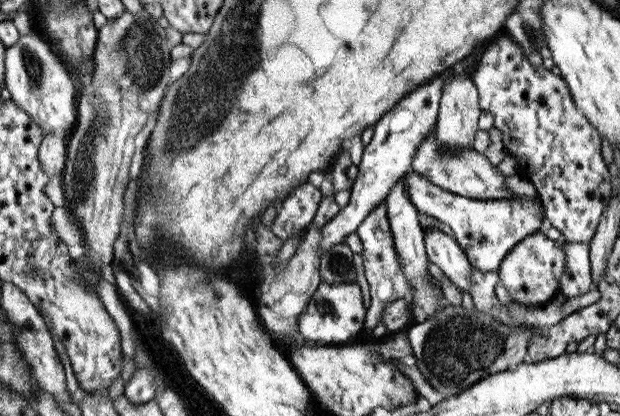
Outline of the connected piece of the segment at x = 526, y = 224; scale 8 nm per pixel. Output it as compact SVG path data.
M409 170L404 174L406 180L406 190L413 206L423 215L423 217L438 220L438 222L446 227L457 243L464 250L467 259L473 268L481 273L489 271L497 271L498 266L502 264L503 258L509 254L509 249L514 248L521 240L537 231L544 231L547 221L544 218L544 206L536 196L520 196L507 200L500 198L499 200L477 200L466 196L459 196L452 192L446 191L444 188L433 184L428 178L425 178L417 171Z

